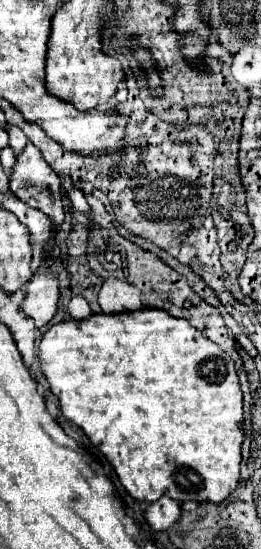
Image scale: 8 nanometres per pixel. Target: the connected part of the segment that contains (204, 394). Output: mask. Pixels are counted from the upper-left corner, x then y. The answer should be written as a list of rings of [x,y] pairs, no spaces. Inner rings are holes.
[[[143,308],[137,312],[121,312],[121,314],[91,314],[85,320],[65,320],[51,326],[45,332],[39,344],[39,364],[43,376],[51,386],[51,392],[59,398],[63,416],[73,424],[77,424],[87,434],[87,438],[95,446],[99,446],[99,450],[115,468],[123,488],[135,500],[155,502],[167,494],[177,502],[185,502],[185,500],[221,502],[239,484],[239,462],[241,462],[241,442],[243,442],[243,394],[239,388],[239,378],[233,360],[215,342],[211,342],[197,328],[193,328],[187,320],[169,316],[169,312],[159,308]]]

